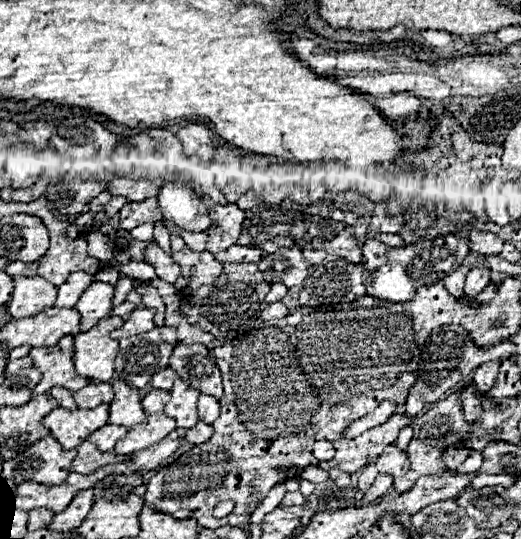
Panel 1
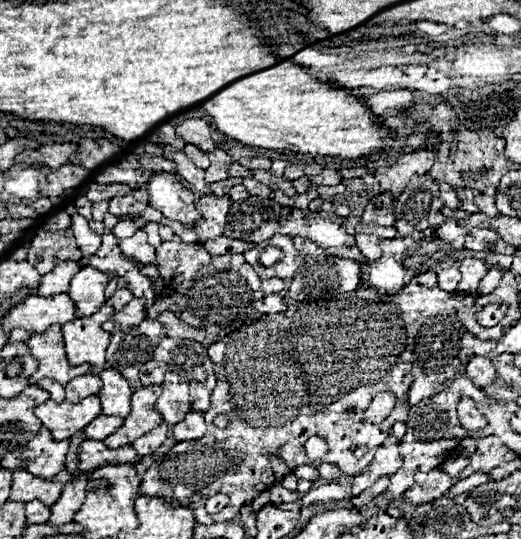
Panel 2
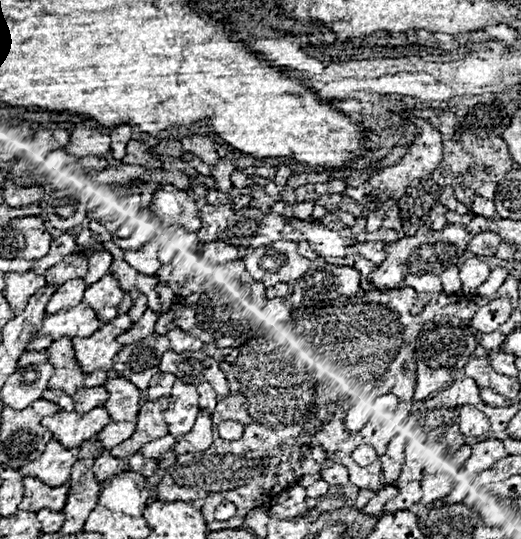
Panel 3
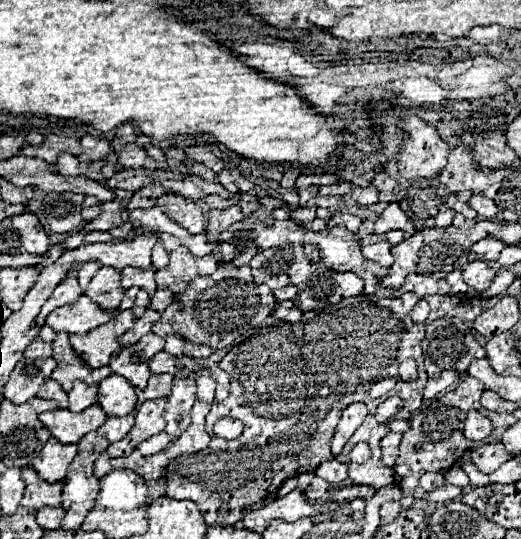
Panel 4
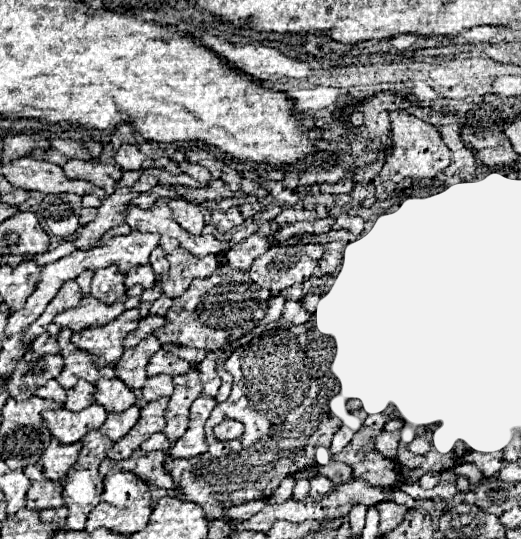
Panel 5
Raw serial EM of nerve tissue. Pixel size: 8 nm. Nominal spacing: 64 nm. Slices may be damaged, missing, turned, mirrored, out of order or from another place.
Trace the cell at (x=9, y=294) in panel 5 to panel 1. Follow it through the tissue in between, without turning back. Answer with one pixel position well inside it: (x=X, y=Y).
(x=33, y=295)

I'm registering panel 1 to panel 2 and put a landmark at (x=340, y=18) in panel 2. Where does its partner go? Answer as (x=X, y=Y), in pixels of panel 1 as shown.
(x=331, y=12)

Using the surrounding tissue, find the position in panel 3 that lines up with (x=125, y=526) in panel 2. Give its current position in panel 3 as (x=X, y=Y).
(x=132, y=534)

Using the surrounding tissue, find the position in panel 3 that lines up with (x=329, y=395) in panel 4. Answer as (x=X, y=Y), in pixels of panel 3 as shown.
(x=334, y=396)

